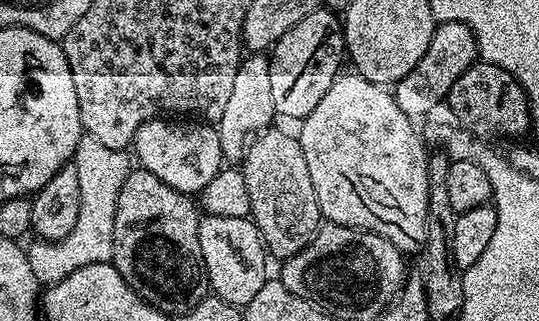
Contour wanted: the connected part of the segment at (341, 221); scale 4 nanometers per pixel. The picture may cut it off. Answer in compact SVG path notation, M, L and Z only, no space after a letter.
M341 73L326 89L326 97L314 105L314 113L307 115L299 127L302 157L306 157L310 169L321 216L329 223L378 233L402 253L423 252L428 224L430 151L414 120L398 109L395 94L387 86L366 81L355 73Z

